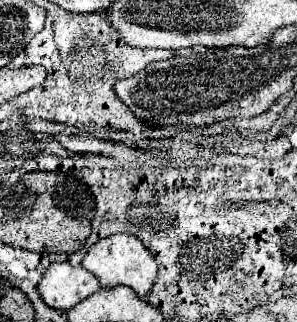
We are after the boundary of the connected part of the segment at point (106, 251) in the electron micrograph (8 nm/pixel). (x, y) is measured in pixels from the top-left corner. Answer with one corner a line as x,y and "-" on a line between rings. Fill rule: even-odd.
114,234
114,236
108,236
108,238
98,240
84,254
82,266
88,272
92,272
104,288
112,288
112,286
118,286
118,284
126,284
140,298
146,298
146,294
150,292
150,288
154,284
156,272
158,272
158,266
154,262
150,250
136,236
130,236
130,234

